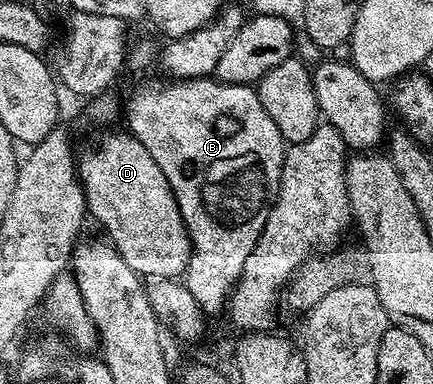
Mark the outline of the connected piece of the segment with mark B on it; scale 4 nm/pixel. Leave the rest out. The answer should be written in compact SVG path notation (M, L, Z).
M212 76L192 77L190 81L161 81L145 81L135 86L129 106L126 109L124 106L123 117L129 120L128 132L147 147L151 159L159 163L159 171L163 171L167 183L171 183L175 203L179 203L183 223L193 244L183 282L202 312L211 315L226 308L229 294L243 275L247 255L255 251L255 243L281 186L287 142L279 127L275 127L271 115L263 111L263 103L259 103L253 85L228 85Z

